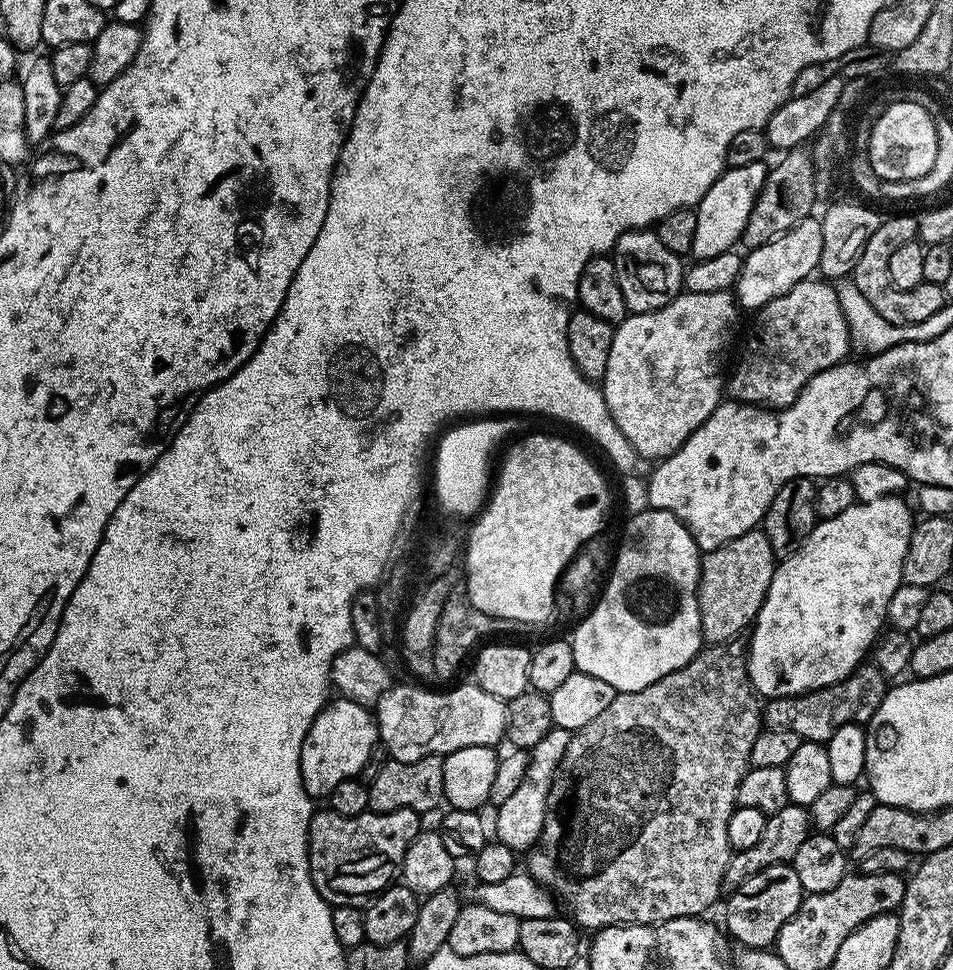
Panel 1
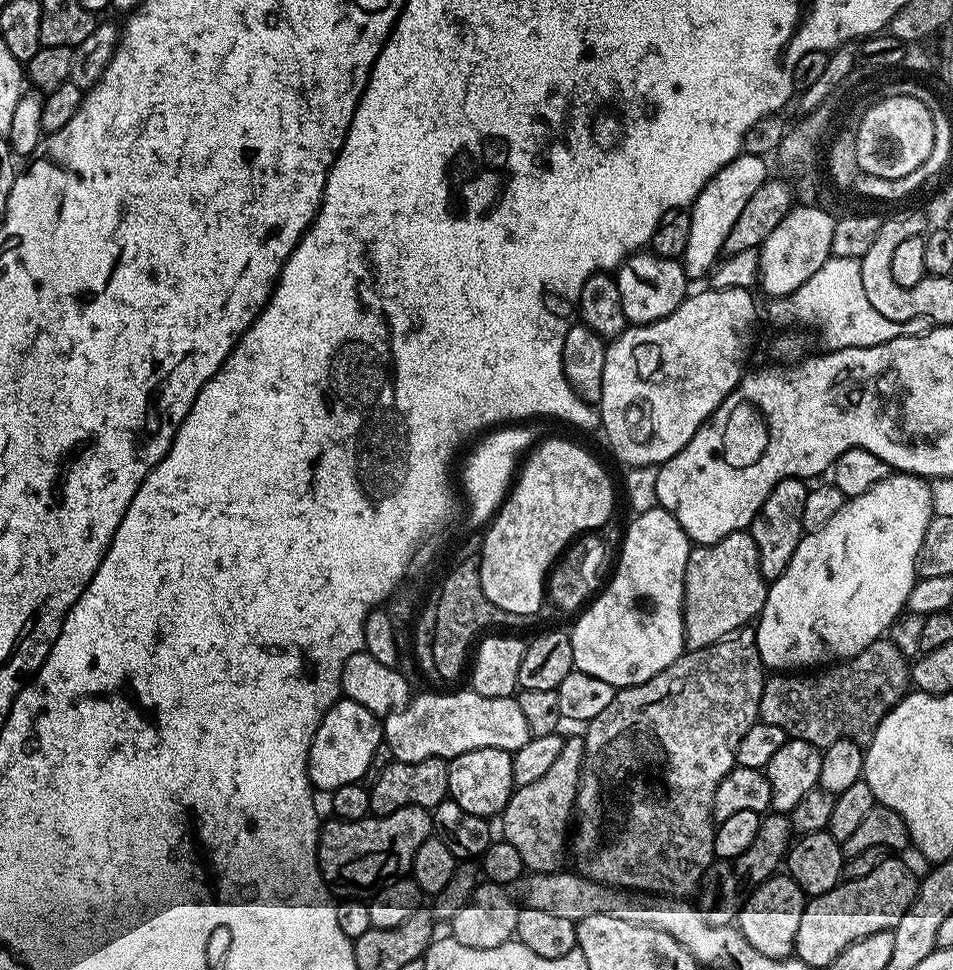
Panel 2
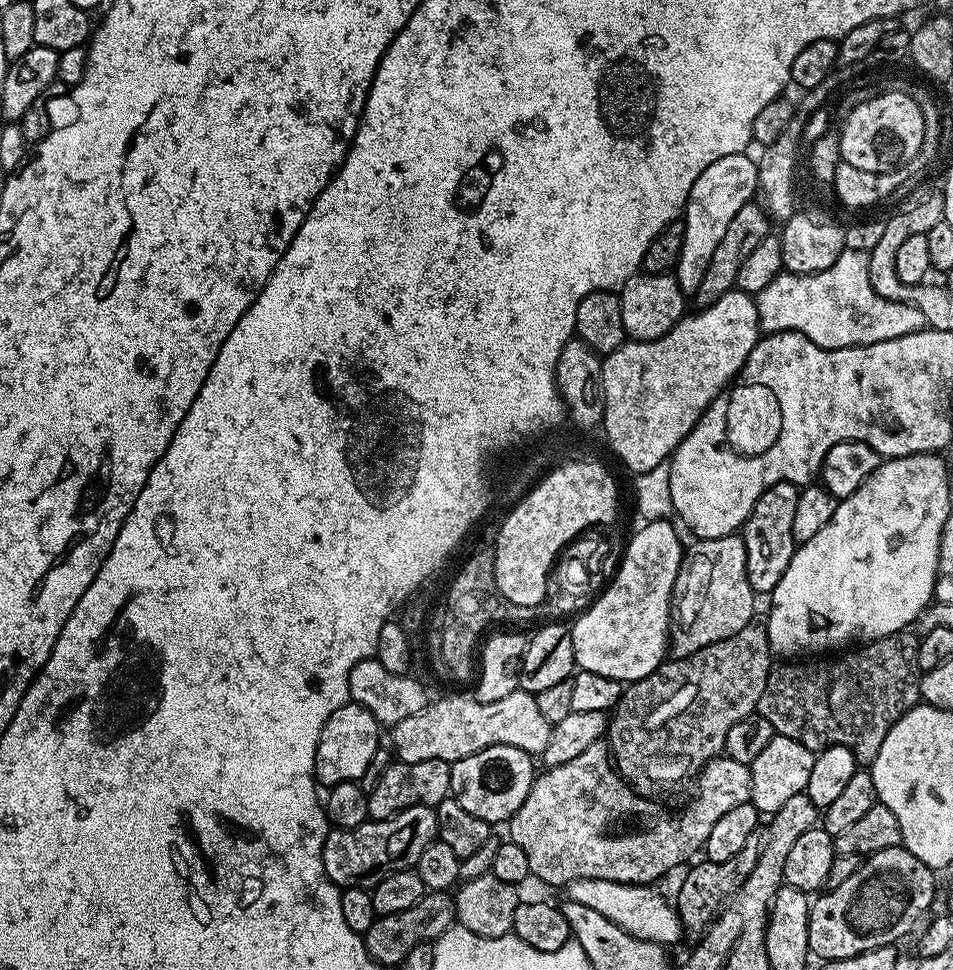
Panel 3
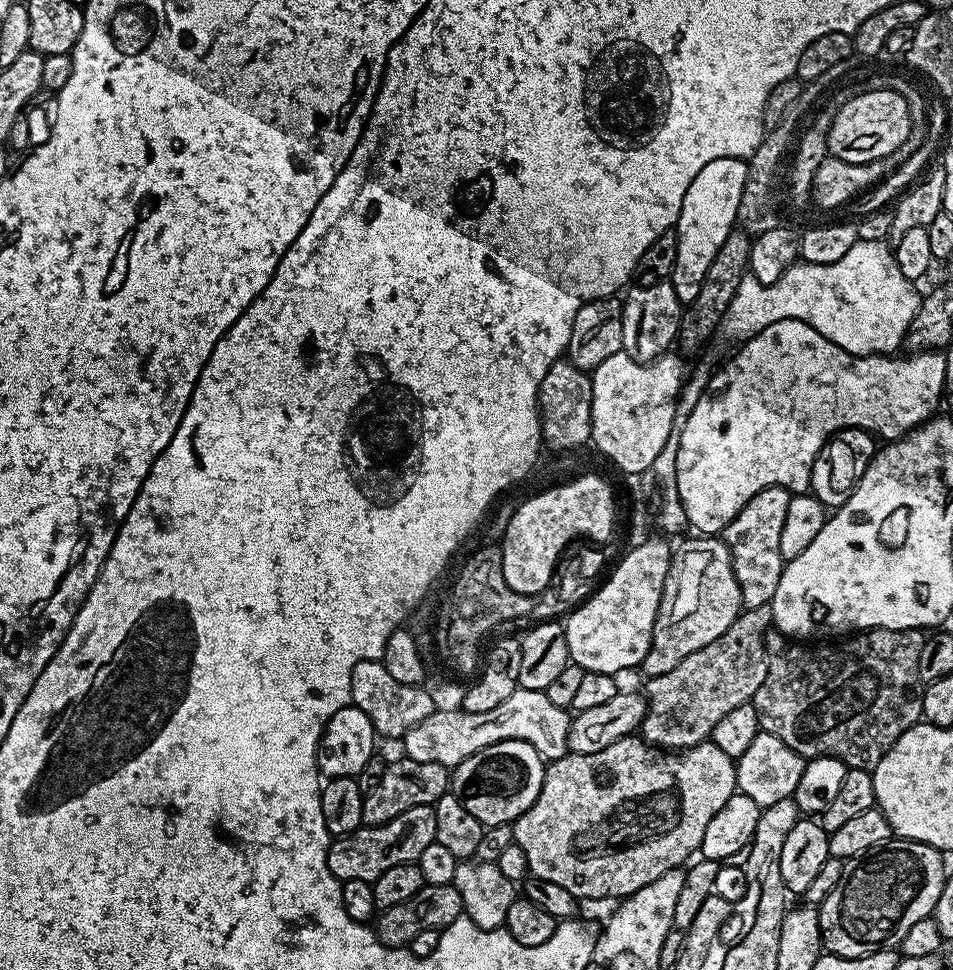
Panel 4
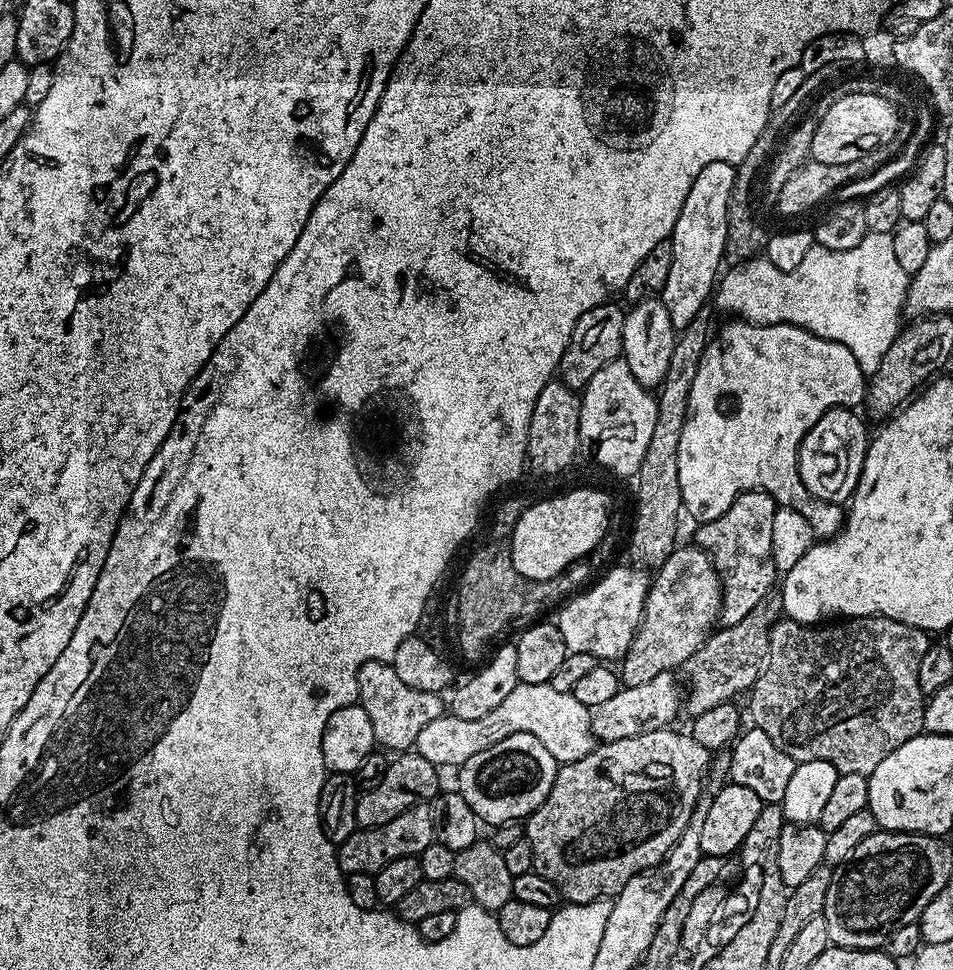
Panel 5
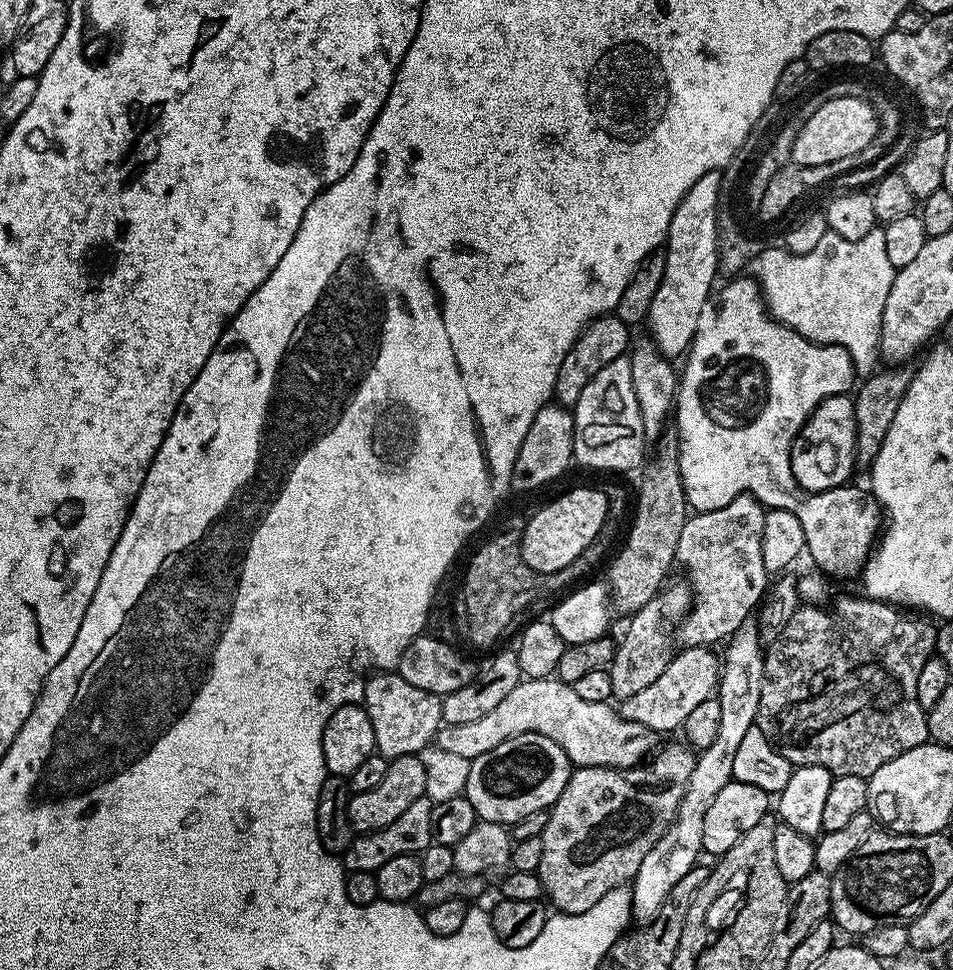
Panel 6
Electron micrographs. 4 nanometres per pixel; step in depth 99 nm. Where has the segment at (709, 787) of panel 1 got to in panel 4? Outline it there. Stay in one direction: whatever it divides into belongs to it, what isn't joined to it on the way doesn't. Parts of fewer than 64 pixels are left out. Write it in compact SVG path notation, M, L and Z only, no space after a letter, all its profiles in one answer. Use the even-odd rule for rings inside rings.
M771 604L744 608L740 617L730 626L730 630L722 634L722 638L710 642L710 646L702 646L702 650L690 654L690 658L682 658L682 662L678 662L674 670L651 677L647 681L648 712L644 715L642 725L643 739L664 750L683 750L693 748L695 744L705 743L711 737L714 726L718 726L721 718L725 714L730 714L734 706L749 703L758 690L758 686L762 686L768 669L764 636L772 627Z

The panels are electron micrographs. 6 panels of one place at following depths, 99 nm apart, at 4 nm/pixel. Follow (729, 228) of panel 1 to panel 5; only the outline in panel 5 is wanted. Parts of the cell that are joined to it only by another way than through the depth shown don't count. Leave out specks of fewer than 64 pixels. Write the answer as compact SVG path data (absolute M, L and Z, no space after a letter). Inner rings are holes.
M710 162L710 166L701 167L698 178L694 178L694 186L690 186L690 194L686 194L686 202L682 202L682 214L678 214L678 222L674 222L674 230L670 237L674 262L670 262L670 275L666 277L662 299L666 312L670 314L670 322L678 330L690 326L690 322L694 322L694 318L705 311L704 303L707 302L708 295L709 300L713 295L712 287L716 284L720 264L722 265L725 259L728 199L734 190L736 167L737 165L726 162Z

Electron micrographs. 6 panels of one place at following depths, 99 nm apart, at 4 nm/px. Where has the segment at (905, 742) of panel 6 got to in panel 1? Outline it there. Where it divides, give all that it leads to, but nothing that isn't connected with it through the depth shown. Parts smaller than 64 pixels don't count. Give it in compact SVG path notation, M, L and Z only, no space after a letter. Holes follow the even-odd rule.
M861 666L834 686L819 688L801 696L783 696L767 701L762 708L762 720L767 727L778 730L794 730L801 741L827 742L838 730L847 724L867 725L878 710L886 691L886 677L875 666Z

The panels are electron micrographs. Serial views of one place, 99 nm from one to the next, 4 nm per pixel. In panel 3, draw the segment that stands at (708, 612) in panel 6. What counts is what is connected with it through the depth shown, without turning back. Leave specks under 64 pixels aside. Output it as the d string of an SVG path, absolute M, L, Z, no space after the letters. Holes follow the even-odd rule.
M785 480L768 485L756 499L754 510L744 523L742 535L746 546L746 570L750 586L757 594L772 593L778 582L782 582L782 574L786 574L786 566L790 566L790 558L796 553L798 545L792 531L799 493L797 485L788 484Z

